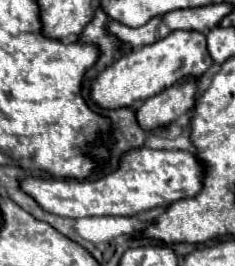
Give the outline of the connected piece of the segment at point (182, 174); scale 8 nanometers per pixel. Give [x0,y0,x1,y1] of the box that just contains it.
[21,149,205,217]

